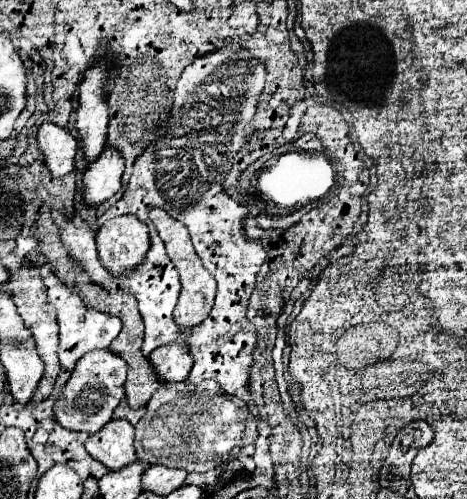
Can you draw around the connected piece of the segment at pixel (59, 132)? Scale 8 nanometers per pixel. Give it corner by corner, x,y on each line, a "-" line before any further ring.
43,122
37,132
37,142
45,154
45,166
53,176
65,176
75,168
77,140
65,128
53,122

